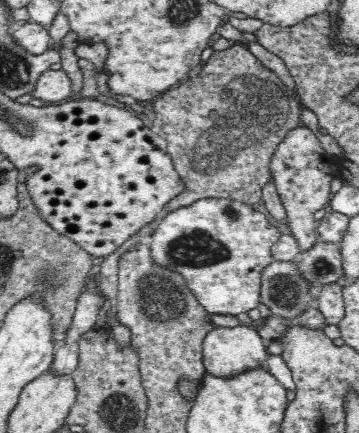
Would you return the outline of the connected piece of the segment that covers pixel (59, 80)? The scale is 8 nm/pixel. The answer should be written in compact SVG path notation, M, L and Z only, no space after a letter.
M48 69L42 72L31 96L46 104L55 104L72 97L70 79L62 69Z

